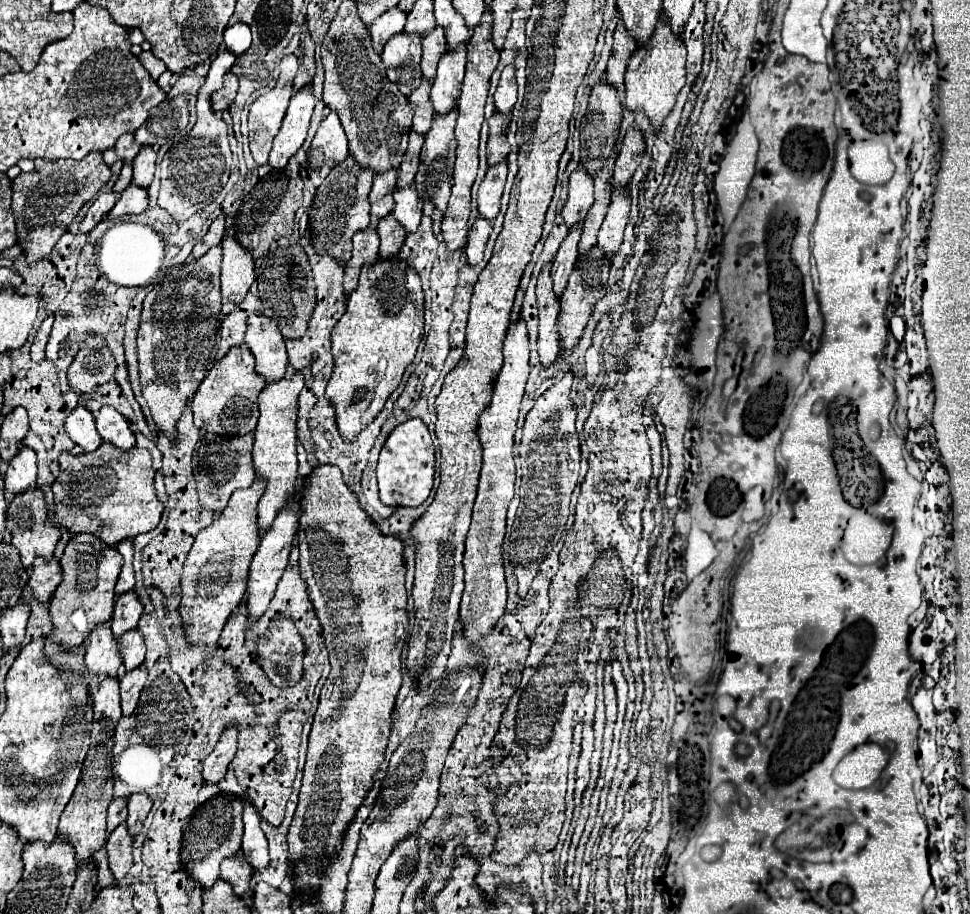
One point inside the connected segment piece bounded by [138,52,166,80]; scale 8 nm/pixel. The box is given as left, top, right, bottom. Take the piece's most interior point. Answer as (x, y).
(156, 67)

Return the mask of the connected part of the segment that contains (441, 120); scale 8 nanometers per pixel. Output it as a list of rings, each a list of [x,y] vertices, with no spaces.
[[[456,106],[448,114],[434,114],[432,128],[426,134],[426,142],[420,152],[420,168],[416,174],[416,190],[422,194],[422,198],[432,198],[434,206],[438,210],[446,210],[446,202],[450,198],[450,188],[452,188],[452,168],[454,168],[454,152],[456,152],[456,136],[454,136],[454,126],[456,126],[458,110]]]

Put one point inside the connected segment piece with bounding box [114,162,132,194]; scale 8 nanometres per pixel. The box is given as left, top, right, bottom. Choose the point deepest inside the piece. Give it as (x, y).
(125, 178)

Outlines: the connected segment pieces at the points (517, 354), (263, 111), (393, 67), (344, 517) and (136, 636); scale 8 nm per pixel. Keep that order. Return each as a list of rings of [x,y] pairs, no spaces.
[[[520,318],[510,324],[504,340],[504,366],[498,374],[498,384],[494,384],[494,394],[490,406],[480,416],[480,438],[484,450],[484,464],[478,484],[478,496],[474,502],[472,524],[466,538],[464,568],[466,568],[466,588],[460,602],[460,618],[464,624],[464,636],[468,642],[478,642],[482,634],[488,634],[492,626],[500,620],[506,606],[506,582],[502,564],[502,542],[506,534],[506,508],[514,496],[514,432],[520,412],[520,400],[528,380],[528,332],[526,322]]]
[[[294,54],[284,56],[280,62],[280,78],[278,84],[258,96],[248,114],[248,130],[250,130],[250,150],[258,166],[268,164],[268,154],[272,148],[272,140],[280,130],[282,118],[286,114],[288,102],[292,98],[292,80],[298,70],[298,58]]]
[[[400,32],[392,36],[382,50],[382,60],[388,72],[390,82],[402,90],[402,94],[410,94],[418,82],[422,80],[420,70],[420,58],[422,58],[422,46],[420,46],[418,34],[406,34]]]
[[[322,464],[308,480],[304,480],[302,508],[298,530],[300,574],[308,584],[310,600],[316,608],[332,664],[330,676],[320,692],[298,808],[288,832],[290,864],[294,866],[296,890],[306,898],[312,898],[318,892],[320,880],[326,878],[326,870],[334,862],[336,842],[350,826],[358,806],[364,802],[374,782],[378,766],[384,760],[392,726],[390,718],[402,684],[402,648],[408,636],[408,612],[404,588],[404,542],[398,536],[386,536],[378,530],[374,520],[362,510],[358,496],[344,484],[338,466]]]
[[[136,628],[128,630],[126,634],[122,634],[118,644],[120,644],[120,652],[124,656],[126,670],[134,670],[144,662],[146,644],[144,644],[144,636]]]

